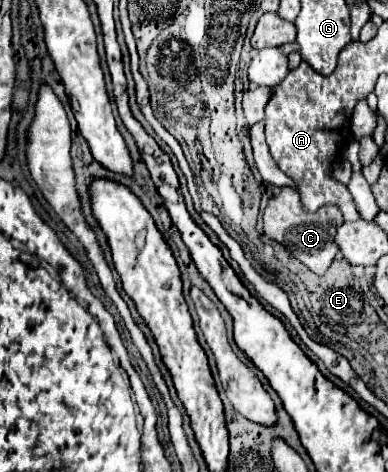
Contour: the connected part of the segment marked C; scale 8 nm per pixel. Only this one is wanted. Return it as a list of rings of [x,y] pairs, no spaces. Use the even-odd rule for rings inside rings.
[[[282,187],[278,195],[270,197],[264,209],[264,235],[282,243],[298,261],[302,261],[316,275],[324,275],[324,271],[330,267],[338,251],[334,243],[334,235],[342,223],[344,219],[338,207],[326,205],[314,213],[306,213],[304,209],[300,209],[300,197],[292,187]]]

